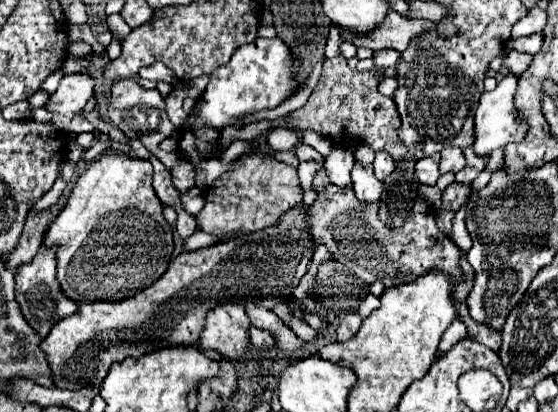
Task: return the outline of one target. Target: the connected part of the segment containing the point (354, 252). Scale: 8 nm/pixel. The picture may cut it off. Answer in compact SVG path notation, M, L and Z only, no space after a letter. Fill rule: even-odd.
M324 170L318 172L312 188L320 192L320 198L308 212L312 238L318 244L326 244L336 260L340 260L362 282L372 284L380 280L386 288L390 288L412 282L434 268L450 274L452 284L462 278L462 270L458 264L460 250L452 244L450 238L440 232L440 228L436 226L436 212L422 198L416 200L402 228L388 230L378 218L378 204L364 204L354 196L352 190L338 190L326 180Z

